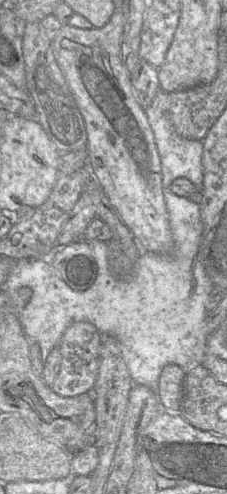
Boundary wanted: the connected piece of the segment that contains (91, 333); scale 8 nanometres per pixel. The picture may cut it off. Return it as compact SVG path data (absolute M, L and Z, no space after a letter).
M86 321L74 322L63 333L58 347L61 353L60 371L51 389L60 396L74 397L91 391L98 375L102 334Z

